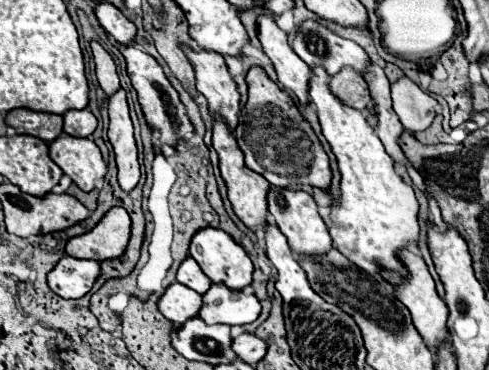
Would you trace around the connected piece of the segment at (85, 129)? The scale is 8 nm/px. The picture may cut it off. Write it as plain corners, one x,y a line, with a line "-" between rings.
71,110
69,114
63,116
65,120
65,134
71,136
91,136
93,130
97,128
97,118
87,110

